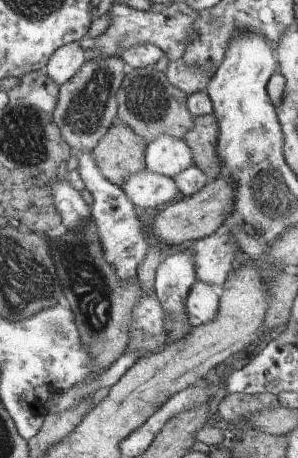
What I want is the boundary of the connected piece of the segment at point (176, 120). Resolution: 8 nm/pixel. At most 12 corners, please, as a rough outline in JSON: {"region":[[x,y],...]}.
{"region":[[153,65],[126,74],[116,120],[183,139],[188,94]]}

